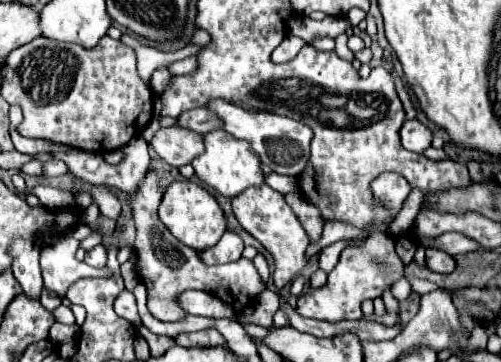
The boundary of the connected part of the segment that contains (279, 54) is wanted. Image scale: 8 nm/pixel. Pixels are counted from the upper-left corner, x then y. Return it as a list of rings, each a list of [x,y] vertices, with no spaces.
[[[287,36],[273,52],[273,62],[287,62],[289,58],[295,58],[297,52],[301,50],[301,46],[305,46],[305,40],[295,38],[295,36]]]

